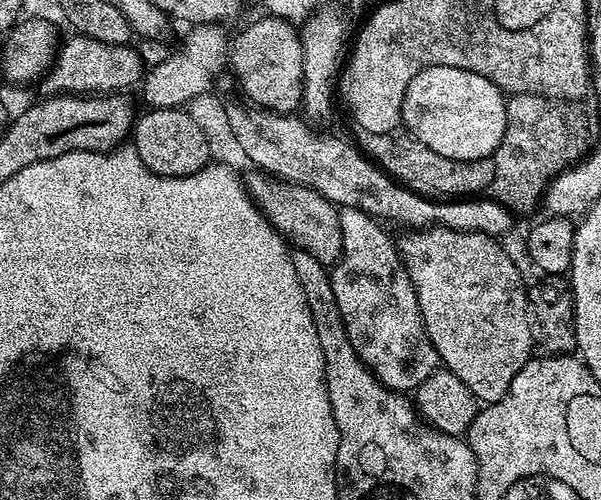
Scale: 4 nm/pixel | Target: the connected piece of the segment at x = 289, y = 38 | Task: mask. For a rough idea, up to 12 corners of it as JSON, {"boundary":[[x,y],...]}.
{"boundary":[[264,16],[229,43],[228,65],[252,105],[301,106],[303,44]]}

